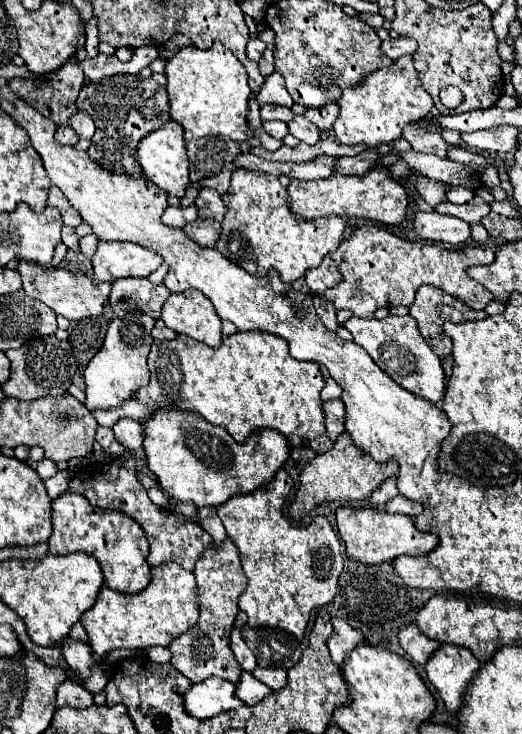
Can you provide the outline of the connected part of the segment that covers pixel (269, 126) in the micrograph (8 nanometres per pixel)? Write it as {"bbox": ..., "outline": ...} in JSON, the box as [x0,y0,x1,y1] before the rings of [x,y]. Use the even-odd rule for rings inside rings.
{"bbox":[262,122,288,140],"outline":[[[264,122],[262,126],[264,126],[264,130],[266,130],[270,136],[274,136],[274,138],[278,138],[278,140],[282,140],[284,136],[288,136],[288,126],[286,126],[284,122]]]}

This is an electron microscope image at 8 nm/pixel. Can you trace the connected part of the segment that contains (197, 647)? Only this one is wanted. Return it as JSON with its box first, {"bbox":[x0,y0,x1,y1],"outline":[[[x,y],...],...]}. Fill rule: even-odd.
{"bbox":[170,540,248,684],"outline":[[[226,540],[222,548],[214,546],[212,550],[206,550],[204,556],[196,562],[194,576],[200,596],[200,618],[196,626],[192,626],[188,632],[184,632],[170,644],[170,664],[176,666],[176,670],[180,670],[192,682],[204,682],[206,678],[216,676],[236,684],[240,680],[242,666],[230,650],[230,632],[238,614],[238,598],[246,590],[248,578],[242,570],[242,562],[232,540]]]}

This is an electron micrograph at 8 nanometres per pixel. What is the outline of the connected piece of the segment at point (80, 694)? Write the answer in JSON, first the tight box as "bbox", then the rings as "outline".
{"bbox":[56,680,94,708],"outline":[[[66,680],[58,686],[58,700],[56,706],[70,706],[70,708],[88,708],[94,706],[94,696],[80,688],[74,680]]]}

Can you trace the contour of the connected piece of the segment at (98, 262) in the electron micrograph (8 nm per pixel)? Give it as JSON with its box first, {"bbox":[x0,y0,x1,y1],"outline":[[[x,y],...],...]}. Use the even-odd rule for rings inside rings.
{"bbox":[92,242,164,282],"outline":[[[100,242],[92,258],[94,280],[110,282],[118,278],[146,278],[150,276],[164,260],[138,244],[130,242]]]}

